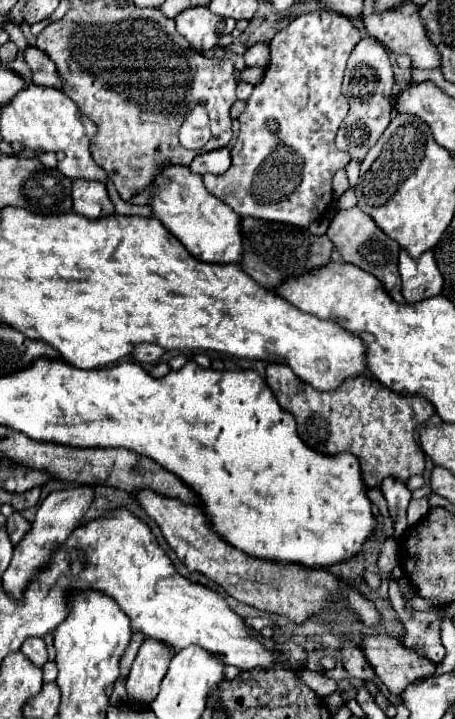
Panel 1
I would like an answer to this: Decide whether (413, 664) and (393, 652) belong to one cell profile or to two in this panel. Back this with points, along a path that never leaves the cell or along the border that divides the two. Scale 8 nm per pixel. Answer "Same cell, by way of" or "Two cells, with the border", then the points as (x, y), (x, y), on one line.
Same cell, by way of (415, 660)

